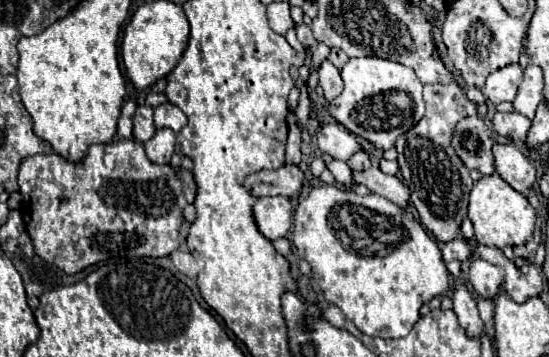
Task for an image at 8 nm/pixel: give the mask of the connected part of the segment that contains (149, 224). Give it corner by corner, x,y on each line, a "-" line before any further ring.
123,138
89,146
81,162
71,162
55,152
29,156
19,168
19,188
23,194
21,214
23,220
27,220
27,232
33,240
35,254
67,274
77,274
107,258
169,256
179,248
183,208
195,202
197,192
195,178
189,170
173,168
171,164
155,164
147,158
141,142

